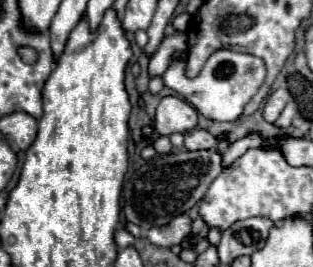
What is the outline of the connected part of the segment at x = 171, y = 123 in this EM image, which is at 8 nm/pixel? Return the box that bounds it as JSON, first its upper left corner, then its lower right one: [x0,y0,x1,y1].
[155,97,199,135]

